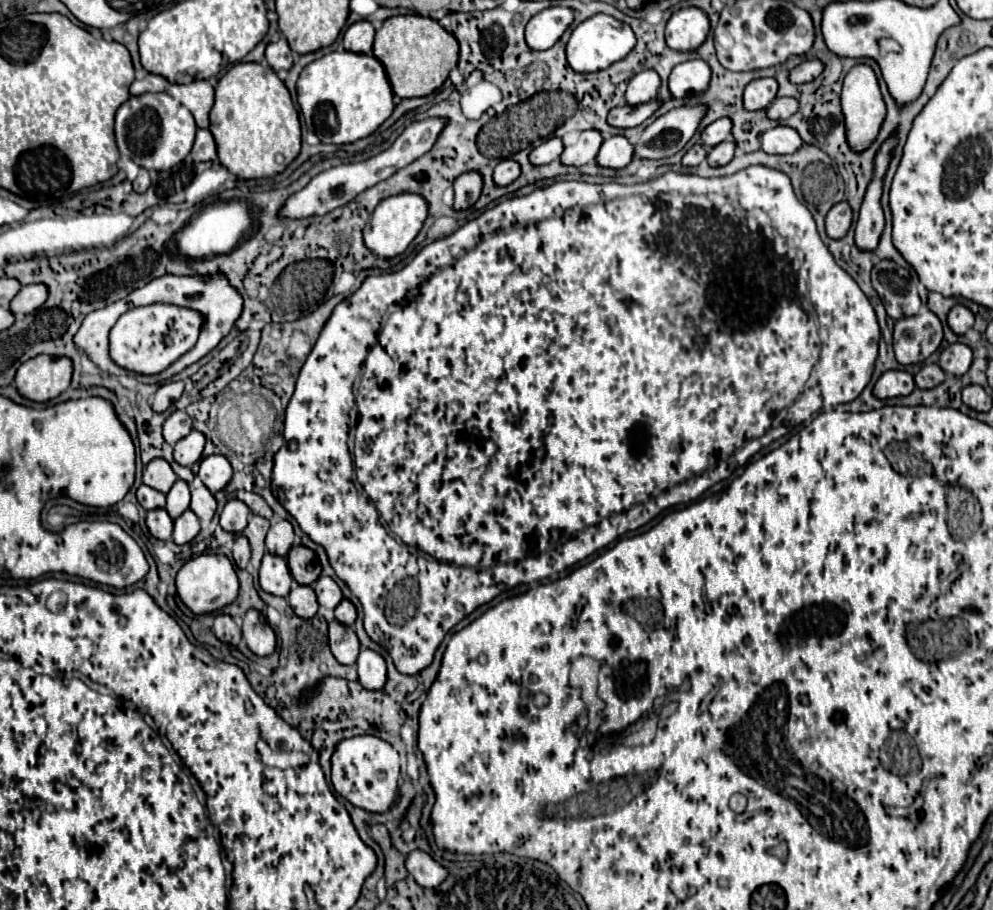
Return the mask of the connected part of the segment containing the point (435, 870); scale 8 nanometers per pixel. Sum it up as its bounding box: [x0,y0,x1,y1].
[404,850,448,888]

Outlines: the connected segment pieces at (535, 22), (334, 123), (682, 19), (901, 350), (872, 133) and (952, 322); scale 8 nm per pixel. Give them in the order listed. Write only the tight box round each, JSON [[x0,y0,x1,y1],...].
[[526,6,574,50],[298,52,392,144],[666,8,708,52],[894,310,942,366],[840,64,886,152],[948,304,974,334]]

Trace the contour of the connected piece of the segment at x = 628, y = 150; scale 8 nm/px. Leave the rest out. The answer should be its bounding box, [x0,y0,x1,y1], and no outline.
[596,136,634,168]

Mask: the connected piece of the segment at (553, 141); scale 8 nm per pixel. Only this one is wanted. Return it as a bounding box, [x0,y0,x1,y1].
[530,138,564,166]

